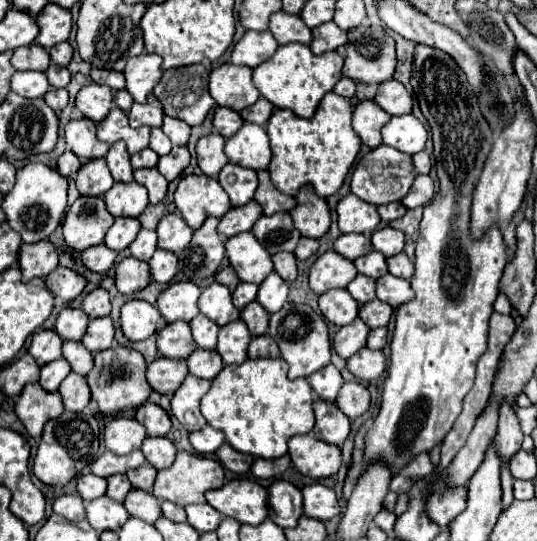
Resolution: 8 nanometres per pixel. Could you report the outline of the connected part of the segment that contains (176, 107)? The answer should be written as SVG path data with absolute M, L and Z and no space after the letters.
M186 65L186 67L176 67L176 69L164 71L160 83L154 89L154 95L162 103L164 113L168 117L186 121L190 127L202 125L206 115L210 113L210 109L214 109L214 105L216 105L216 101L208 93L208 75L210 75L210 69L206 69L204 65Z

